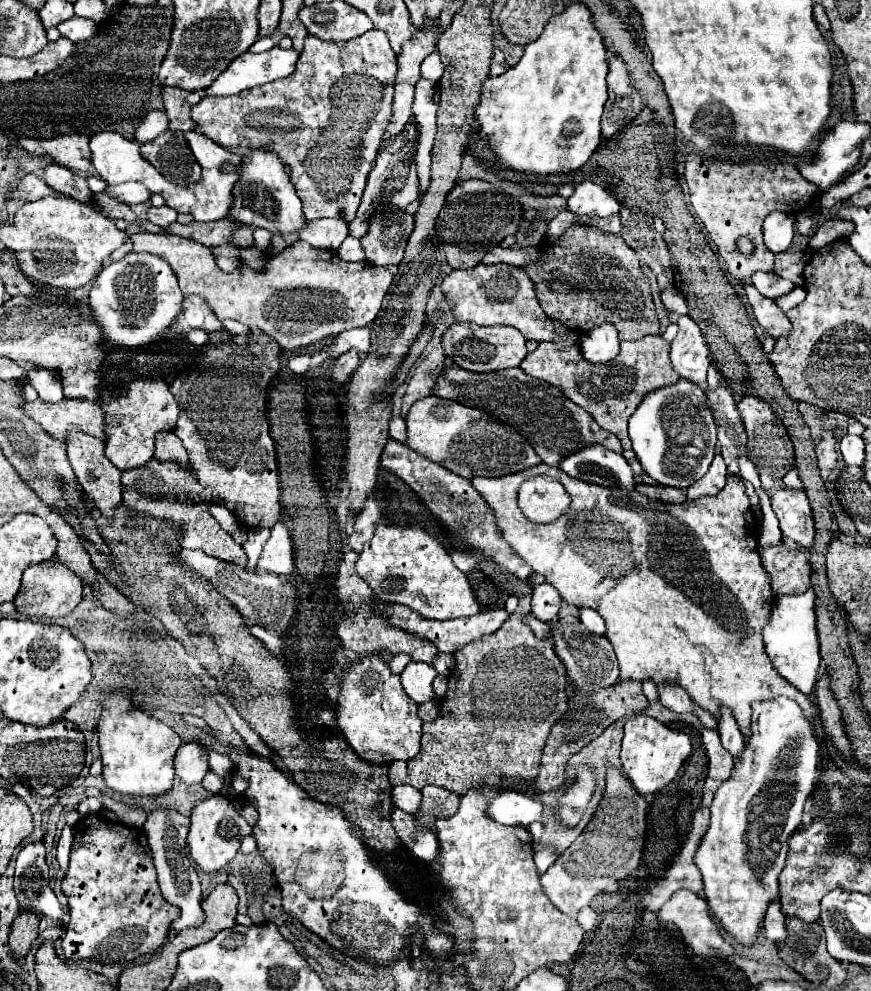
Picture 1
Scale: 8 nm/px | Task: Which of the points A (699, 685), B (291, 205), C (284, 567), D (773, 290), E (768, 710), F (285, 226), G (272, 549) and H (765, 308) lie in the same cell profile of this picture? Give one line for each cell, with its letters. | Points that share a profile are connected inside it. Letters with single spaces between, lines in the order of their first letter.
A
B F
C G
D
E
H

